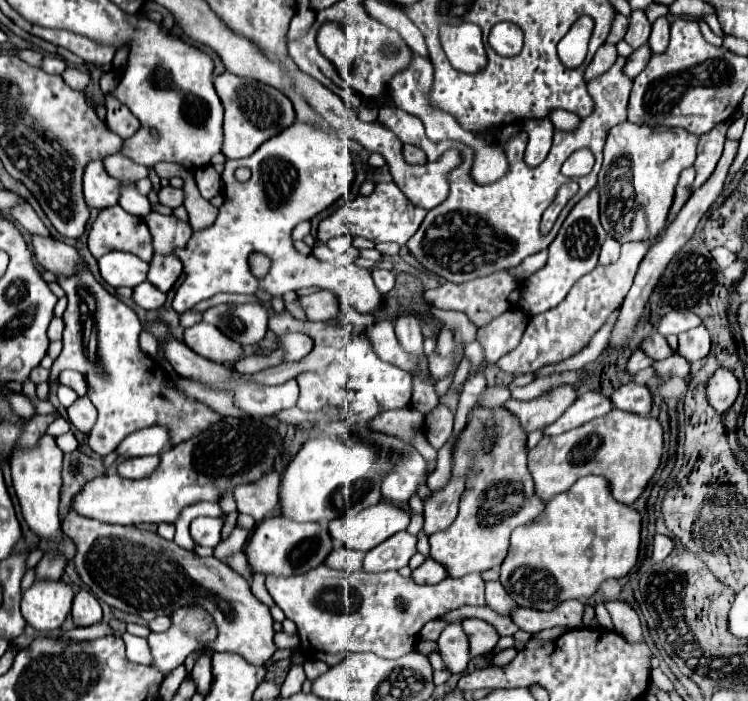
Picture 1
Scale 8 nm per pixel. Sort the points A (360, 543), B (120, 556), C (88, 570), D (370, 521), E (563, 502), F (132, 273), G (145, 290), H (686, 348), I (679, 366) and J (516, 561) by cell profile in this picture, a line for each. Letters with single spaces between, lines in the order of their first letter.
A D
B C
E J
F
G
H
I

